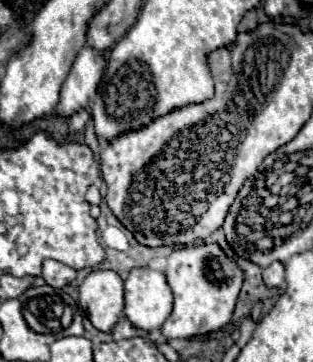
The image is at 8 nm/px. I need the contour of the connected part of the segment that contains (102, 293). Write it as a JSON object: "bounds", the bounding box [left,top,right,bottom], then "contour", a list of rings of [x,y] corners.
{"bounds":[79,271,123,333],"contour":[[[91,271],[79,287],[79,305],[101,333],[111,333],[123,313],[123,281],[115,271]]]}

